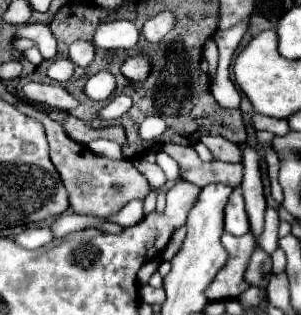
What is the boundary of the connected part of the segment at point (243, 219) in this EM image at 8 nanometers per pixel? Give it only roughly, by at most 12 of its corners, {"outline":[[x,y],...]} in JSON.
{"outline":[[239,187],[225,207],[225,231],[245,235],[249,219]]}

